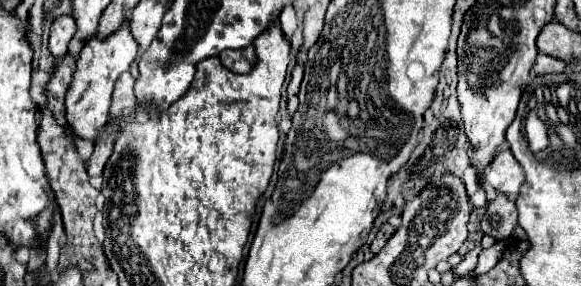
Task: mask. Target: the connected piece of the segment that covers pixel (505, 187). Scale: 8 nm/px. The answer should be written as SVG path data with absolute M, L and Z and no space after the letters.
M503 151L491 161L491 171L485 175L485 181L497 191L509 197L517 197L525 183L525 175L517 159L513 159L511 151Z

